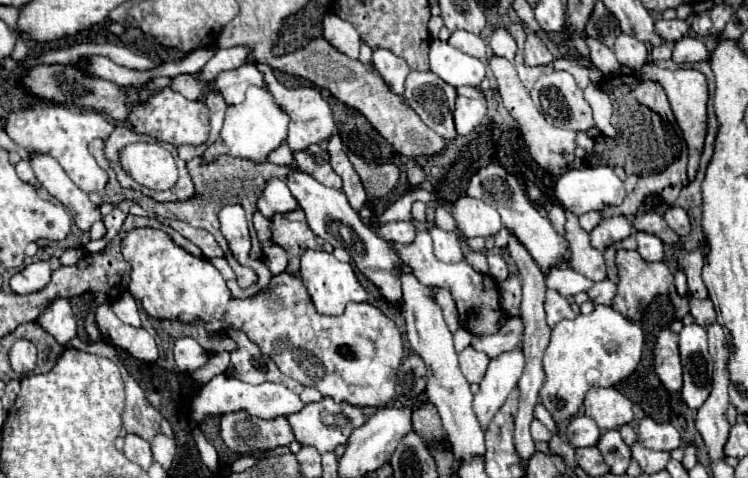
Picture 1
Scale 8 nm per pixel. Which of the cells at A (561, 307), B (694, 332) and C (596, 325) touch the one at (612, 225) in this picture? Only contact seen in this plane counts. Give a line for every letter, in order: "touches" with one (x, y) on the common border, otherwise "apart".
A: apart
B: apart
C: apart

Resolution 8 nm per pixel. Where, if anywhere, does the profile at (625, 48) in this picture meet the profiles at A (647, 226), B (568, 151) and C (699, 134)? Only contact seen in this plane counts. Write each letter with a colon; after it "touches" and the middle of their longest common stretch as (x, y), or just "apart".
A: apart
B: apart
C: touches (641, 66)

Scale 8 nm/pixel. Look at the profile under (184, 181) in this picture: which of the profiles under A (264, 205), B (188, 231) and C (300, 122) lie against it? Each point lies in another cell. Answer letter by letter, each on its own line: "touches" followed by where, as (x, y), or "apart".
A: apart
B: apart
C: apart

